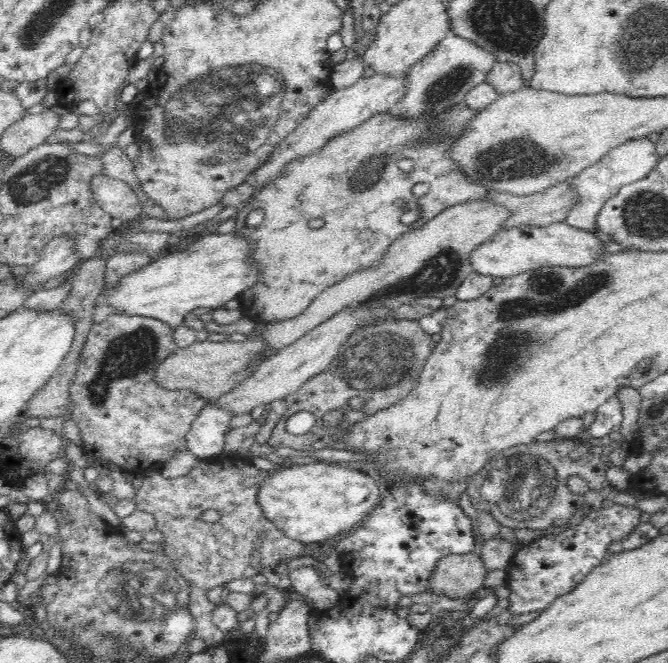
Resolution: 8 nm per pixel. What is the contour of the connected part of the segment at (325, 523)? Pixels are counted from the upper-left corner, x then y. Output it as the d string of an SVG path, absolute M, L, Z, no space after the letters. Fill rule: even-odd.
M309 461L281 466L260 483L258 504L264 516L286 536L302 543L339 538L352 531L381 500L385 489L366 471L350 464Z

